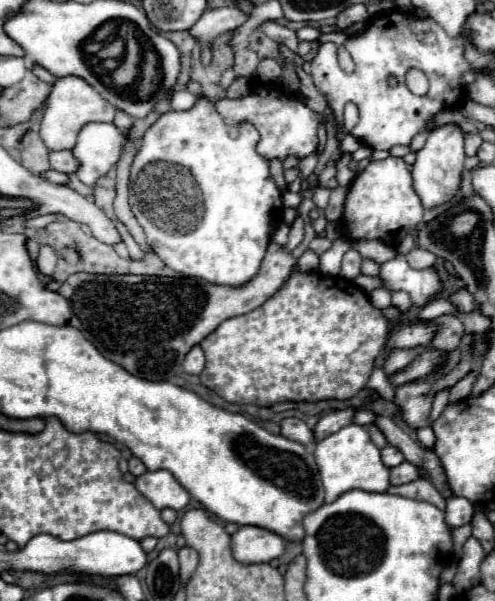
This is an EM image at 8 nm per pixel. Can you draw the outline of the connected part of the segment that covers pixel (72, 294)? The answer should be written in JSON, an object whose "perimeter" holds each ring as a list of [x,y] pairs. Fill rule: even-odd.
{"perimeter":[[[271,241],[257,277],[237,289],[201,283],[193,277],[75,273],[61,283],[59,295],[71,305],[69,325],[83,331],[85,339],[95,343],[107,359],[119,363],[135,377],[173,381],[181,373],[181,363],[193,345],[201,343],[225,319],[263,305],[287,281],[293,267],[315,271],[319,257],[313,251],[305,251],[299,259],[293,259],[287,249]]]}

